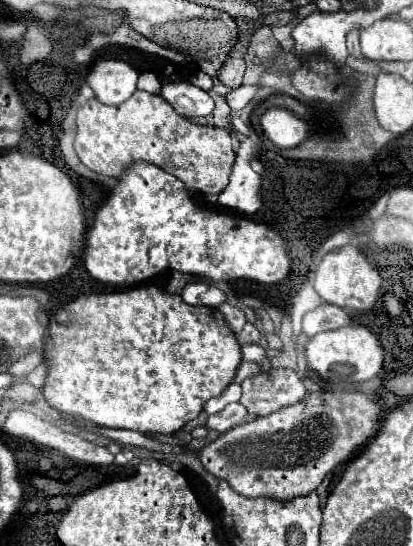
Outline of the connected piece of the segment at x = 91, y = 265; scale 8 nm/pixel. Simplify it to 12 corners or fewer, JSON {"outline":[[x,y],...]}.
{"outline":[[148,162],[120,174],[83,259],[134,286],[164,270],[278,284],[286,242],[196,206]]}

